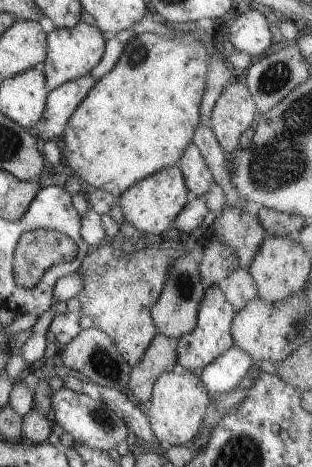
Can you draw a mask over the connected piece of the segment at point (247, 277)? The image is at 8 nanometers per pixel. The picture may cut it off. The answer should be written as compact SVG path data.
M239 266L231 275L228 275L222 286L225 297L233 304L236 312L259 297L254 277L249 269L244 267Z

